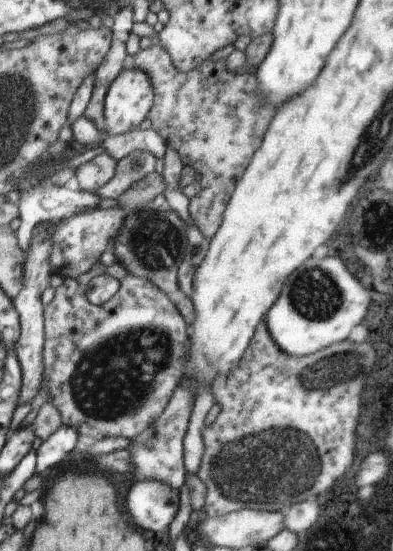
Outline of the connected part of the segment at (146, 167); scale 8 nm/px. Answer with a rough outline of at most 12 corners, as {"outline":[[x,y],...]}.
{"outline":[[131,152],[117,162],[99,198],[119,198],[153,174],[155,156]]}

